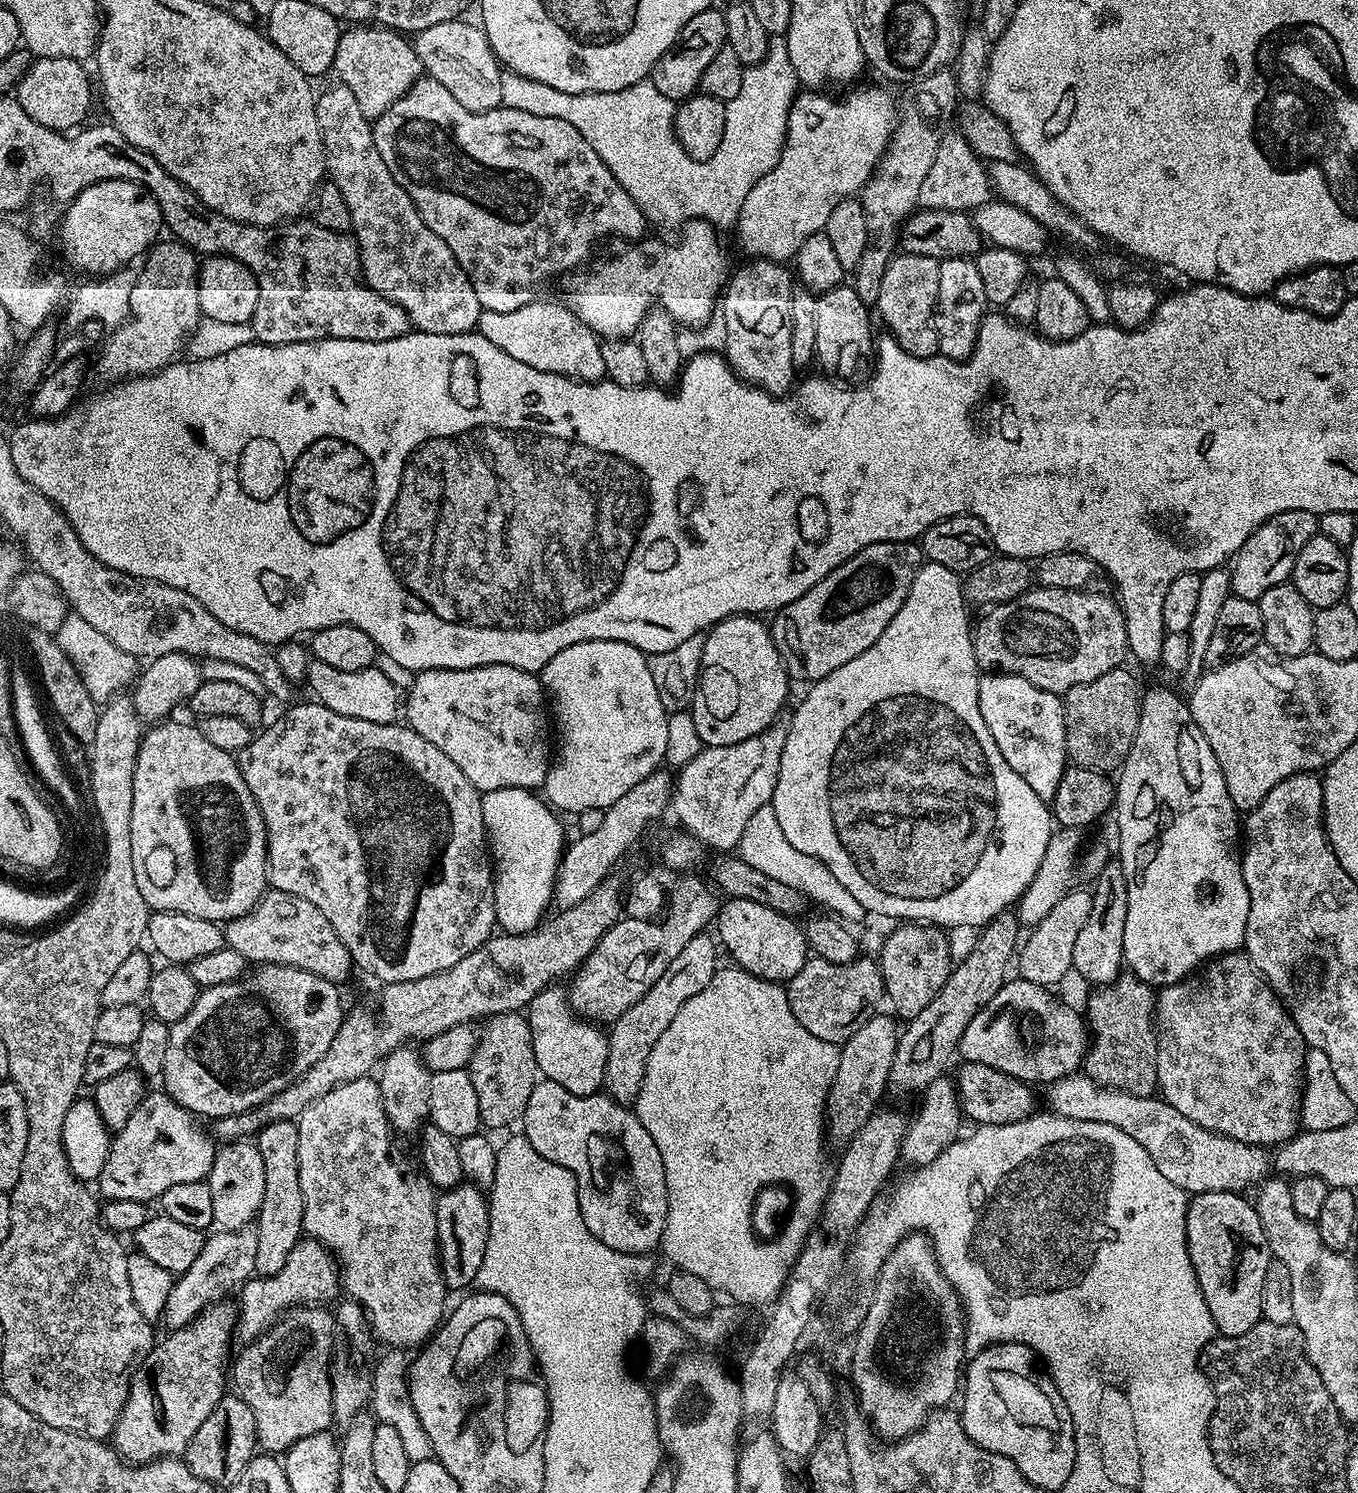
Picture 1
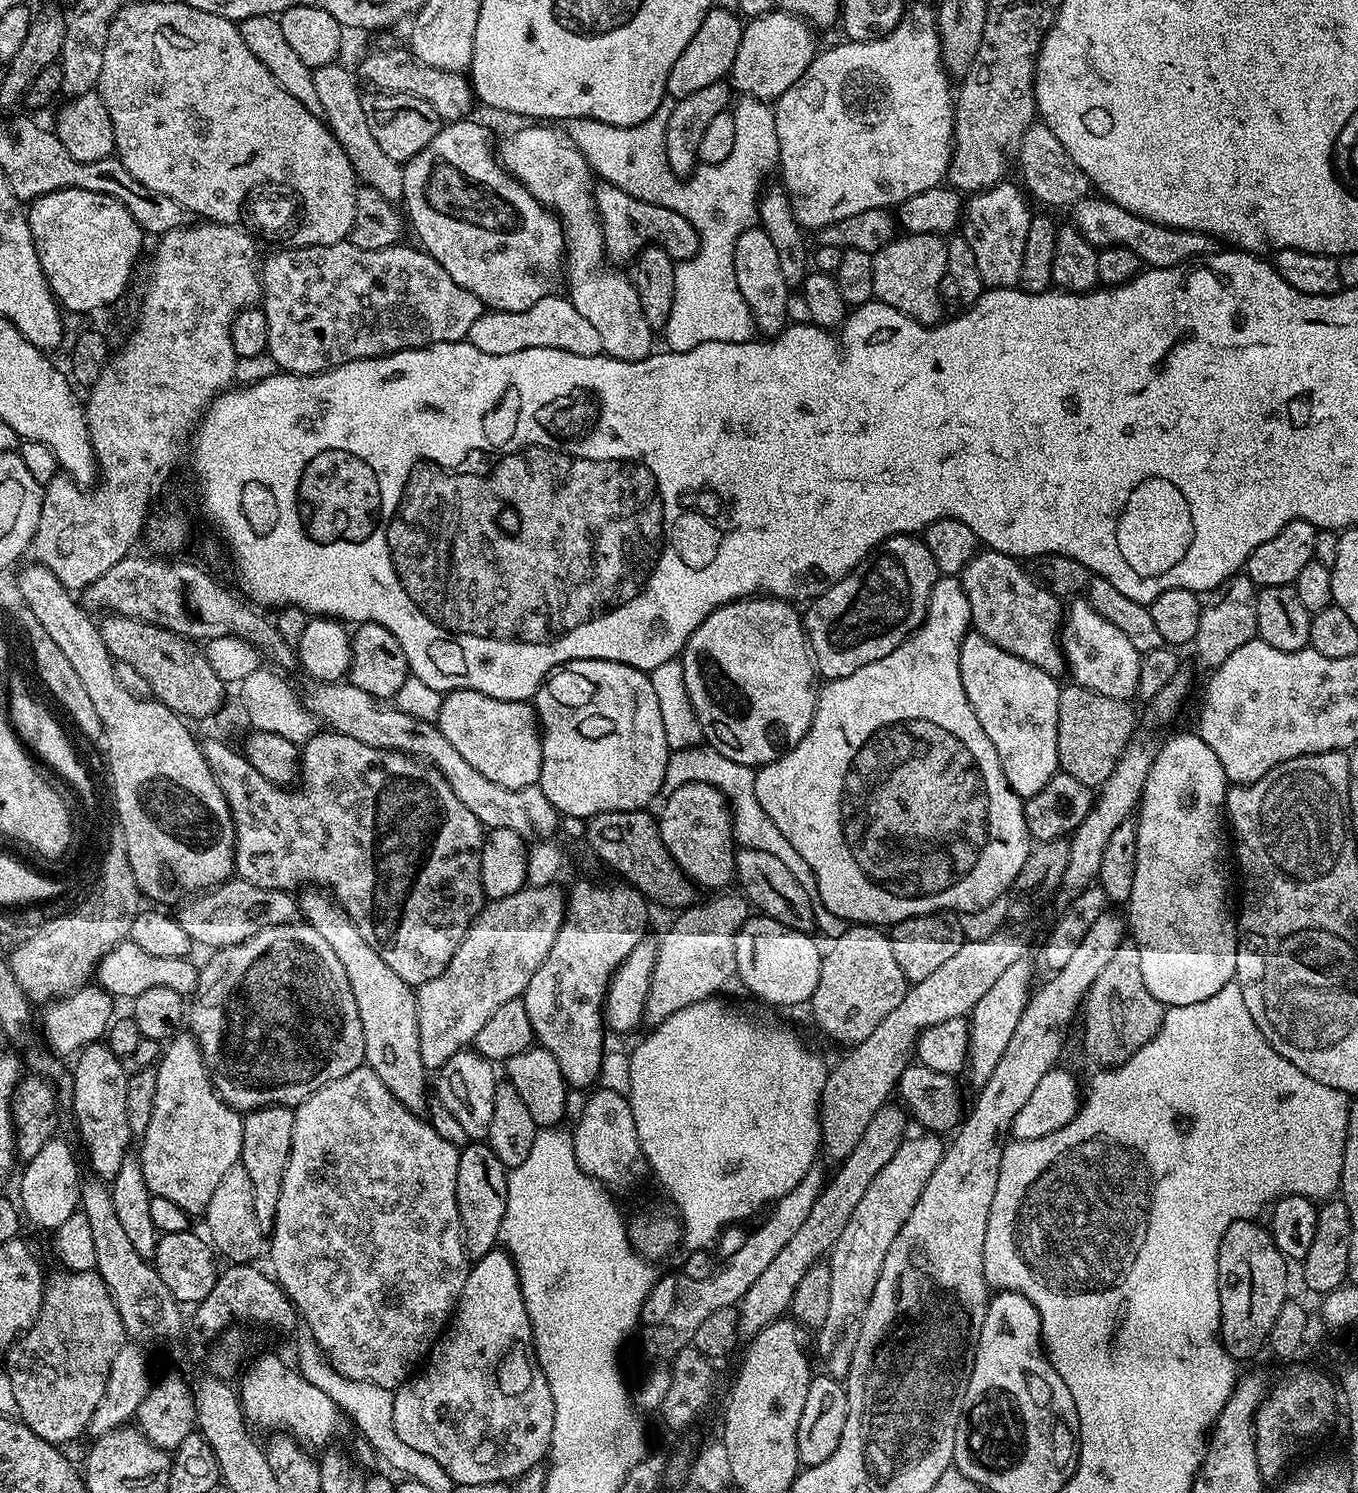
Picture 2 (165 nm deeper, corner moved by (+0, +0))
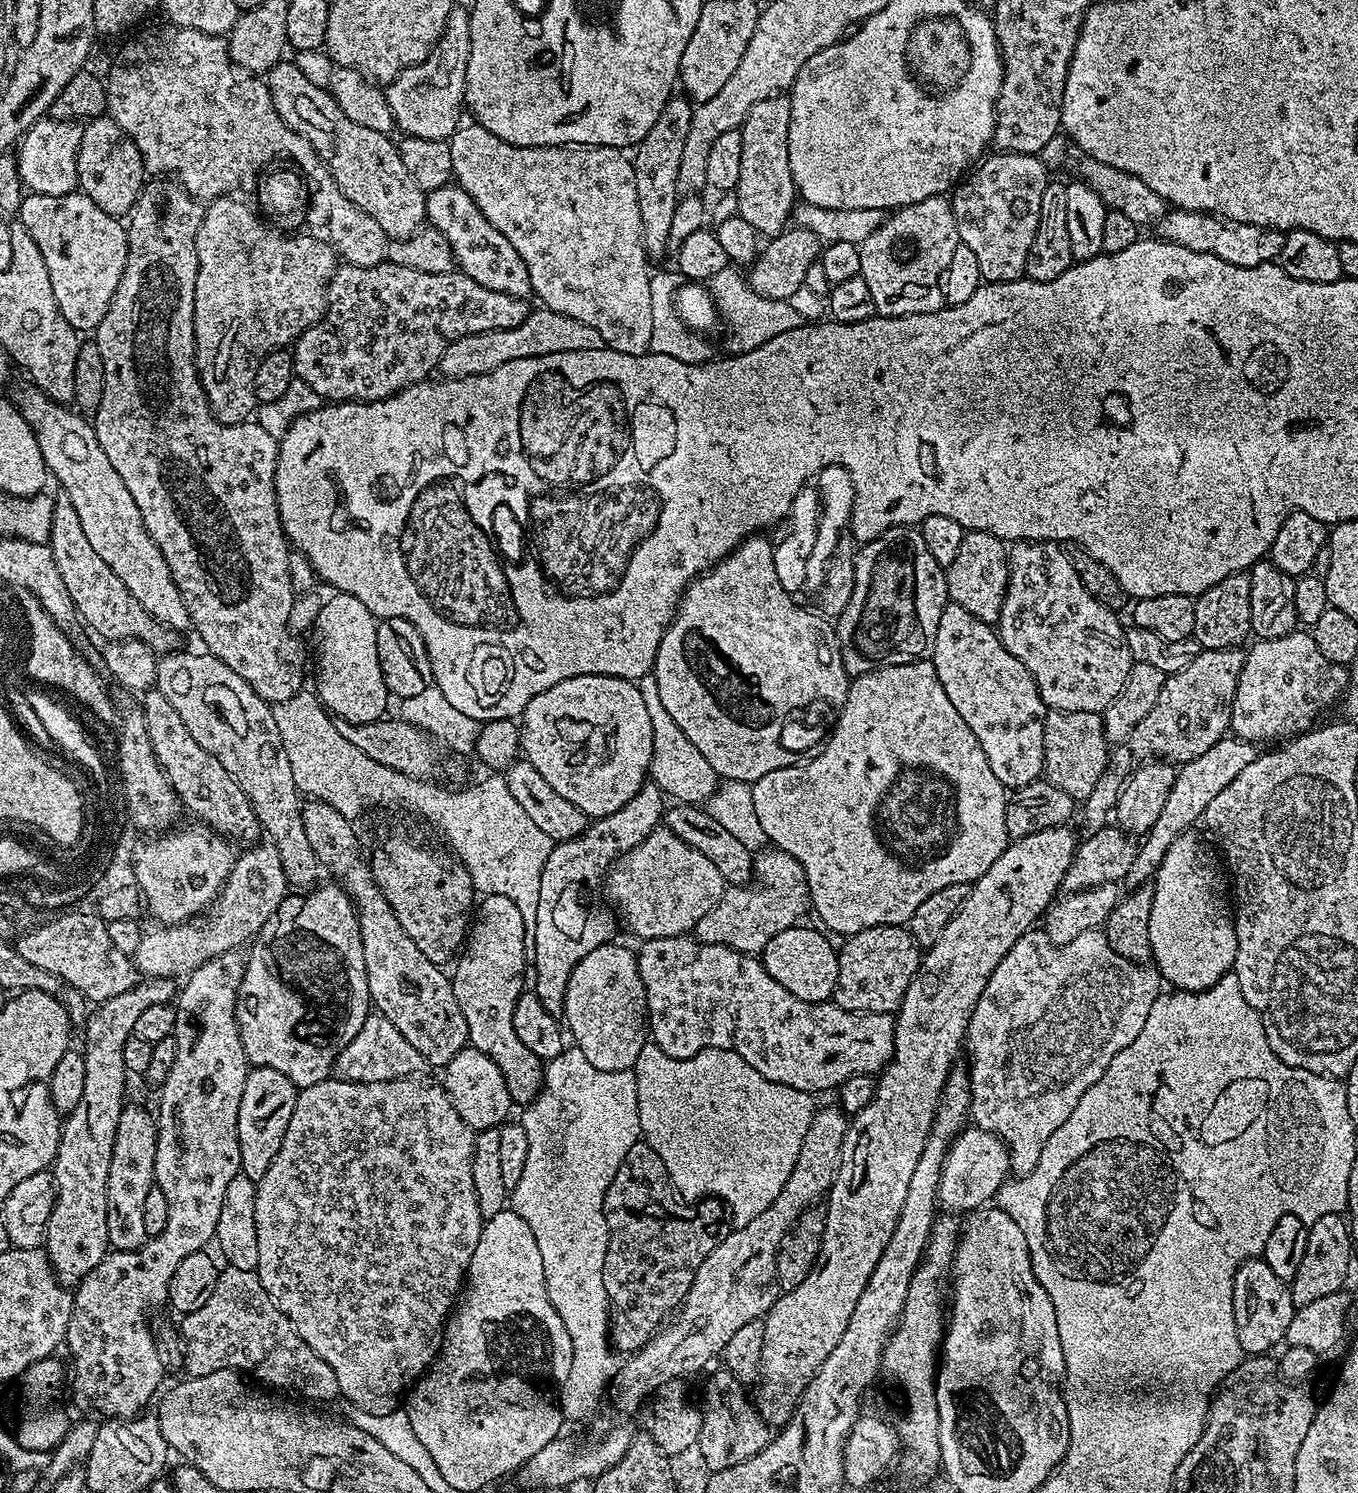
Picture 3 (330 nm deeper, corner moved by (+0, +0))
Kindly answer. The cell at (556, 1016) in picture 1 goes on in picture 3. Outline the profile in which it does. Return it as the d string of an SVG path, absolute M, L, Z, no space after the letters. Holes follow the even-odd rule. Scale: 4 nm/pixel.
M645 782L618 810L609 816L593 819L588 829L578 838L553 843L542 868L542 887L538 890L538 918L530 940L536 943L536 997L546 1010L560 1014L565 1011L564 999L574 968L590 950L609 943L616 932L616 920L600 908L591 908L584 901L588 888L609 875L610 869L626 852L644 841L656 828L661 827L666 811L666 797L657 784Z

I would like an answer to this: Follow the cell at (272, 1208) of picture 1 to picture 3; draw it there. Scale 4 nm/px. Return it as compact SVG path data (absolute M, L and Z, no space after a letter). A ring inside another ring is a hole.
M253 1067L246 1078L246 1086L242 1086L242 1102L238 1102L238 1150L240 1151L240 1170L246 1177L254 1181L261 1180L270 1170L270 1162L274 1162L274 1154L278 1154L278 1146L282 1146L282 1138L286 1134L286 1126L290 1126L290 1114L294 1114L298 1089L286 1074L278 1074L278 1070Z

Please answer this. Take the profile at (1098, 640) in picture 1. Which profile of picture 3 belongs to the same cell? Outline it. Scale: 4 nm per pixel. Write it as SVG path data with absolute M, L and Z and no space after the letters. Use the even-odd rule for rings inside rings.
M965 531L958 555L944 573L949 601L962 606L962 610L970 610L970 614L982 622L999 625L1002 602L1008 589L1008 554L1005 541L994 534Z

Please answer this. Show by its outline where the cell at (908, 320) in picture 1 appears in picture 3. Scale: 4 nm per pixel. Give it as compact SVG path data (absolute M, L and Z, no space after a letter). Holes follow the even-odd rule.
M947 195L922 198L922 202L914 202L885 215L882 226L858 245L859 275L870 289L877 313L909 316L930 314L945 307L942 277L959 245L958 222Z

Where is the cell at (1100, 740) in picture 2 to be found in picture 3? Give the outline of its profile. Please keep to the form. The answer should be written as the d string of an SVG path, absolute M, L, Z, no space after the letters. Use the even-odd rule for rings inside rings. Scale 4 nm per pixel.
M1049 711L1044 717L1044 733L1042 734L1042 750L1044 751L1043 779L1050 781L1058 790L1066 790L1070 798L1083 802L1094 790L1098 778L1108 765L1110 745L1104 733L1104 718L1099 712Z

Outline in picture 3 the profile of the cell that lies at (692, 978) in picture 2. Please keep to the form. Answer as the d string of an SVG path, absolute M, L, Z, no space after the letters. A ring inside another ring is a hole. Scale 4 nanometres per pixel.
M779 850L768 851L761 851L754 864L759 871L761 868L764 872L776 872L776 888L725 887L718 906L696 923L694 935L699 943L721 944L739 952L760 954L770 938L782 934L782 930L797 927L803 921L800 919L809 915L808 882L802 866L790 854Z

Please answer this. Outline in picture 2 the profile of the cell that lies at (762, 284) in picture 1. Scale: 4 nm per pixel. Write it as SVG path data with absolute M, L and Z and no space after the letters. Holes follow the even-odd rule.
M753 226L738 234L738 242L734 242L734 278L738 278L738 290L742 290L742 298L752 311L755 331L768 338L783 332L790 320L788 317L790 289L782 278L774 242L770 242L770 234L766 234L764 228Z

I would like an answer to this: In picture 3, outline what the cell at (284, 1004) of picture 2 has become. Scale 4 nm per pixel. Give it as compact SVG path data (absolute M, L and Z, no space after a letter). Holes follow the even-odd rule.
M321 883L315 890L308 890L303 894L288 894L281 905L274 910L274 914L266 919L265 925L255 935L247 949L242 982L236 992L236 1025L240 1031L242 1046L249 1065L278 1070L278 1074L286 1074L286 1078L290 1078L290 1082L294 1082L297 1089L309 1088L333 1075L337 1058L346 1046L350 1046L350 1042L354 1042L354 1034L362 1030L362 1022L366 1022L366 1018L370 1015L366 958L362 954L362 938L360 923L356 917L356 907L352 905L352 899L344 893L344 889L339 884L327 883Z

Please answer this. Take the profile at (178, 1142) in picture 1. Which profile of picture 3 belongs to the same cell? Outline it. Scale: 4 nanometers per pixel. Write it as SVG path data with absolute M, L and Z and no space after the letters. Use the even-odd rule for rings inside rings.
M240 950L210 958L183 981L184 988L182 984L174 1000L176 1053L174 1066L170 1066L170 1074L166 1074L166 1082L158 1089L160 1112L156 1125L158 1146L154 1158L155 1187L166 1194L166 1202L170 1206L166 1230L151 1237L138 1250L109 1251L104 1260L98 1262L98 1266L94 1266L94 1270L90 1270L90 1274L86 1274L86 1278L82 1278L74 1288L66 1337L66 1349L72 1355L70 1384L72 1380L73 1394L86 1407L101 1412L104 1418L131 1418L143 1413L152 1395L154 1400L161 1391L164 1364L160 1361L160 1348L148 1325L148 1315L154 1308L168 1304L170 1278L174 1278L174 1270L178 1270L182 1258L190 1258L190 1254L205 1251L209 1247L207 1244L211 1245L215 1241L226 1186L230 1186L230 1178L241 1175L238 1102L242 1102L242 1086L246 1086L250 1065L236 1025L236 992L242 982L245 959L245 953Z

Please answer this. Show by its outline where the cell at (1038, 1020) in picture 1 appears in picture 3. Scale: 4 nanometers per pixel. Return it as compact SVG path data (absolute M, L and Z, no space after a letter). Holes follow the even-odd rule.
M692 934L671 936L670 938L654 938L653 940L643 941L639 946L641 948L638 948L638 959L644 989L646 990L646 1002L648 1003L650 1040L651 1043L657 1044L670 1058L678 1058L679 1060L694 1058L694 1054L704 1052L708 1048L730 1050L731 1052L737 1052L751 1068L758 1070L758 1074L762 1074L762 1078L766 1078L770 1082L778 1082L782 1086L790 1086L794 1090L802 1090L813 1094L821 1094L820 1092L826 1091L827 1088L839 1089L840 1085L845 1084L855 1076L879 1074L892 1063L896 1017L891 1012L851 1012L850 1010L842 1010L834 1002L815 1004L814 1002L806 1002L802 998L794 998L794 994L790 994L790 990L786 990L786 986L782 986L782 982L774 982L774 978L770 978L763 959L747 952L727 948L721 944L699 943L695 935Z

